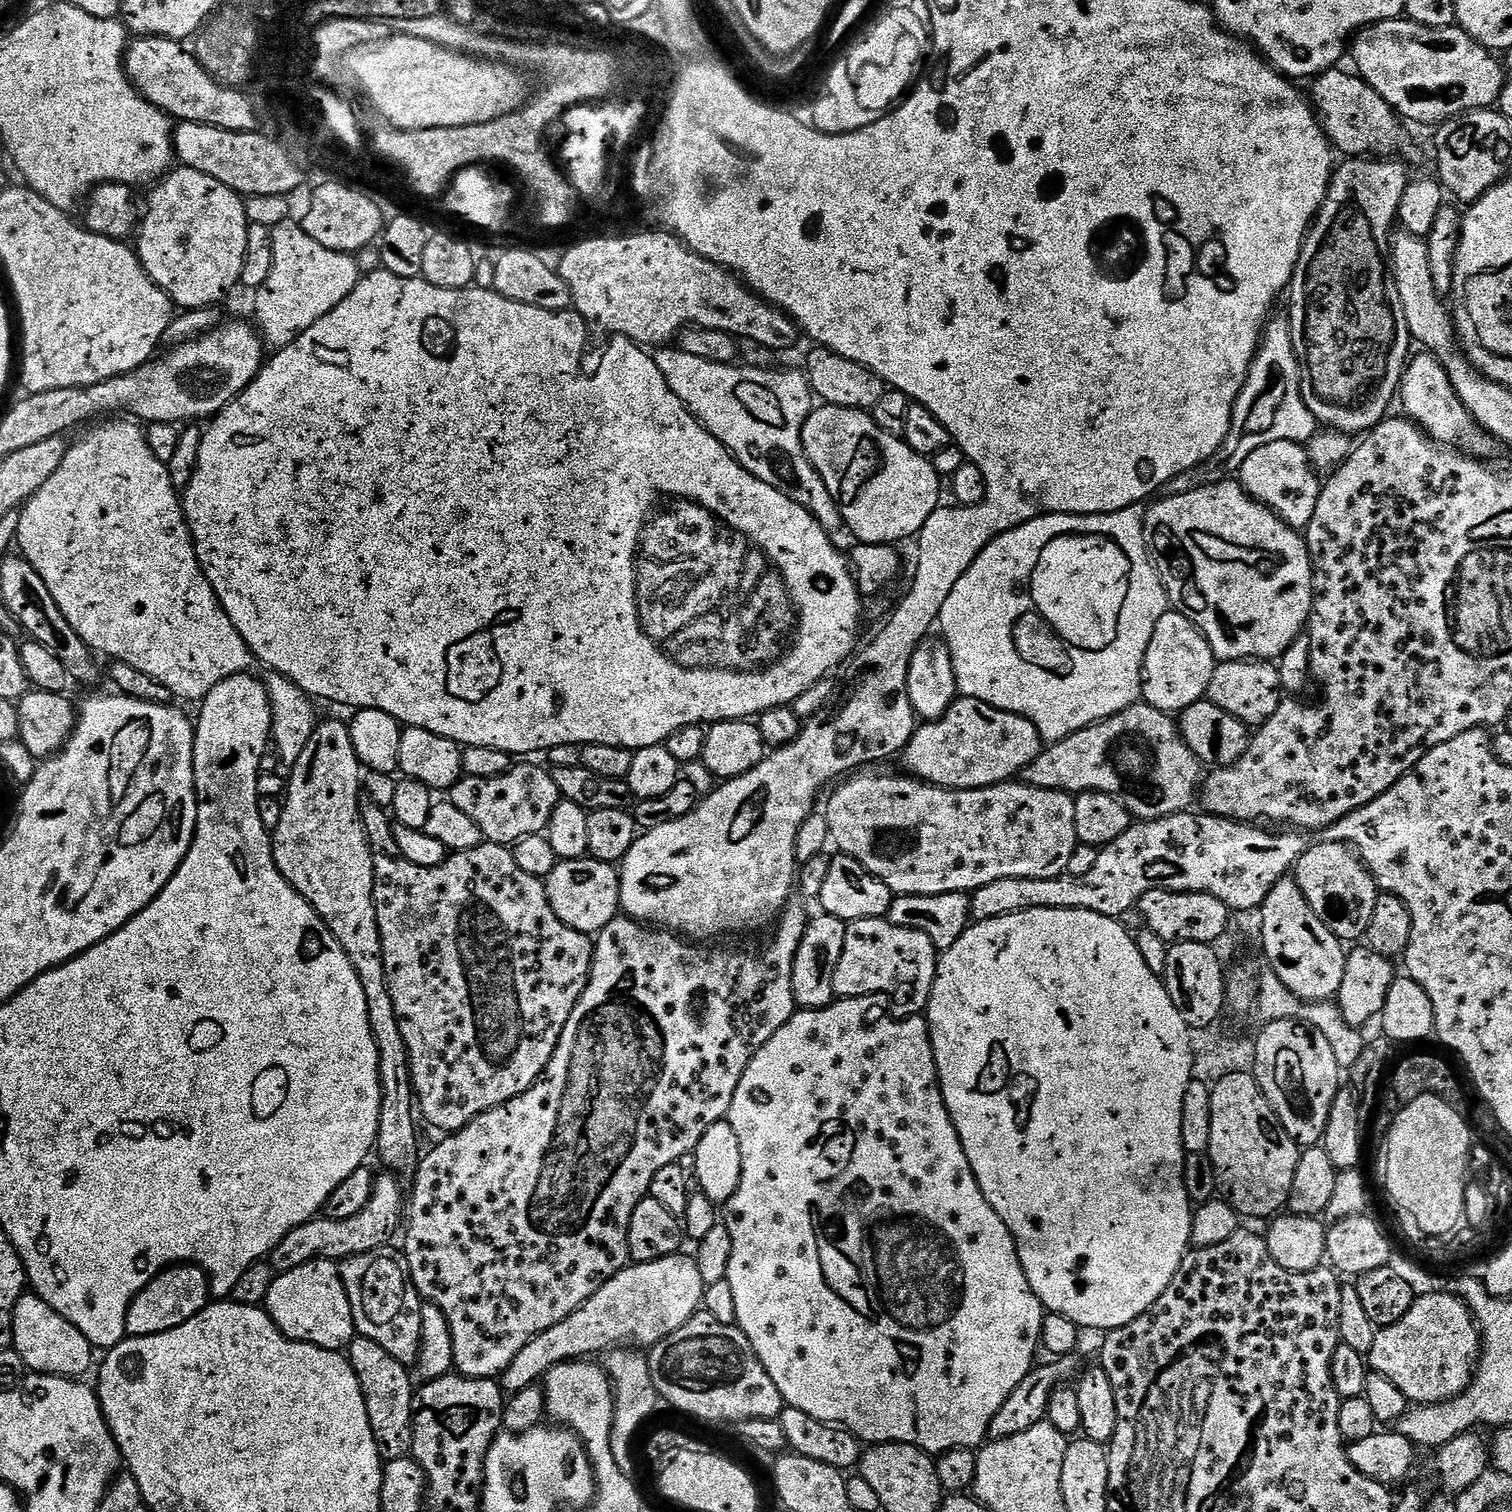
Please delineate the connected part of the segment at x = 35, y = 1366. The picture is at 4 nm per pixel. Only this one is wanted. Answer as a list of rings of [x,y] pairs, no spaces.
[[[25,1294],[14,1308],[12,1315],[12,1343],[11,1347],[22,1358],[25,1369],[29,1373],[42,1376],[67,1376],[69,1378],[84,1378],[87,1372],[93,1371],[93,1346],[54,1306],[50,1306],[41,1296]]]

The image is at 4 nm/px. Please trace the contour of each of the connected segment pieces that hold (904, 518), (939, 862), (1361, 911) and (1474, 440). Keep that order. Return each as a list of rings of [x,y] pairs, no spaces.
[[[833,404],[816,406],[813,407],[812,413],[806,418],[804,428],[800,433],[802,434],[802,446],[804,447],[806,458],[812,463],[814,470],[822,478],[822,482],[826,482],[826,490],[830,490],[834,502],[840,508],[841,521],[846,525],[846,528],[848,524],[849,530],[857,536],[855,539],[859,543],[895,545],[897,543],[896,540],[904,540],[907,536],[915,537],[922,530],[922,526],[926,526],[926,522],[937,515],[936,507],[940,504],[940,484],[942,484],[942,477],[934,470],[931,459],[927,456],[920,456],[903,438],[886,434],[886,430],[879,428],[872,421],[871,415],[867,411],[858,408],[843,408],[842,406],[834,406]]]
[[[864,770],[851,778],[845,779],[839,785],[840,789],[828,800],[826,815],[830,826],[830,840],[837,844],[839,851],[846,856],[853,856],[870,874],[882,878],[886,886],[896,896],[933,896],[934,894],[950,894],[951,892],[967,892],[969,894],[977,888],[986,886],[989,882],[998,882],[998,878],[1054,878],[1067,873],[1070,866],[1070,854],[1074,854],[1076,845],[1076,827],[1074,826],[1075,799],[1067,792],[1058,790],[1042,790],[1023,782],[1009,782],[995,784],[989,788],[975,788],[974,790],[954,790],[953,788],[939,788],[933,784],[926,784],[914,776],[899,774],[891,776],[880,770]]]
[[[1325,839],[1324,844],[1313,843],[1300,855],[1294,878],[1314,914],[1342,942],[1367,937],[1370,918],[1374,918],[1374,906],[1378,889],[1364,861],[1349,845],[1335,844]]]
[[[1431,354],[1413,355],[1400,379],[1399,403],[1404,403],[1403,415],[1417,424],[1430,440],[1444,446],[1451,446],[1473,458],[1489,458],[1498,449],[1498,442],[1488,432],[1477,426],[1472,416],[1462,406],[1458,394],[1454,394],[1454,386],[1450,386],[1450,378],[1443,366]]]

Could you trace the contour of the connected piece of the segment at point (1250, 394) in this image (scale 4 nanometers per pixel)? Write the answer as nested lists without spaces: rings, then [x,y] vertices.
[[[1284,318],[1269,319],[1264,325],[1246,382],[1236,399],[1232,411],[1232,429],[1228,431],[1224,445],[1220,447],[1218,455],[1211,456],[1198,467],[1176,476],[1175,483],[1179,491],[1188,492],[1191,488],[1204,488],[1208,484],[1220,483],[1220,460],[1226,467],[1235,469],[1241,457],[1258,446],[1266,446],[1279,440],[1307,445],[1308,441],[1317,435],[1318,421],[1302,398],[1301,375],[1300,359],[1297,358],[1292,345],[1291,324]]]

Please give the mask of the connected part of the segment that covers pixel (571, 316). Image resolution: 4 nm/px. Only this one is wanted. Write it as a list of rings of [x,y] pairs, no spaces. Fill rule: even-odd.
[[[381,270],[381,271],[378,271],[378,272],[372,272],[372,273],[370,273],[370,274],[368,274],[368,275],[361,275],[361,277],[360,277],[360,280],[359,280],[359,281],[358,281],[358,283],[357,283],[357,284],[356,284],[356,285],[355,285],[355,286],[354,286],[354,290],[353,290],[353,291],[352,291],[352,292],[351,292],[351,294],[349,294],[349,296],[347,296],[347,297],[346,297],[346,299],[344,299],[344,300],[343,300],[343,301],[342,301],[342,302],[338,302],[338,306],[334,306],[334,310],[330,310],[330,314],[326,314],[326,318],[322,318],[322,319],[321,319],[321,320],[319,320],[319,321],[318,321],[318,322],[314,322],[314,326],[310,326],[310,330],[306,330],[306,331],[305,331],[305,332],[303,332],[303,333],[302,333],[302,334],[301,334],[301,335],[300,335],[300,336],[299,336],[299,337],[298,337],[298,339],[297,339],[297,340],[296,340],[296,342],[295,342],[295,343],[294,343],[294,344],[291,344],[291,345],[290,345],[290,346],[286,346],[286,347],[285,347],[285,348],[281,348],[281,349],[279,349],[279,351],[277,351],[277,352],[276,352],[276,353],[275,353],[275,355],[273,355],[273,356],[276,356],[276,357],[274,357],[274,358],[273,358],[273,360],[272,360],[272,357],[271,357],[271,359],[269,359],[269,360],[268,360],[268,361],[267,361],[267,363],[265,363],[265,365],[264,365],[264,367],[263,367],[263,368],[261,368],[261,369],[260,369],[260,372],[259,372],[259,373],[258,373],[258,374],[257,374],[257,376],[256,376],[256,377],[255,377],[255,378],[254,378],[254,382],[250,382],[250,386],[246,386],[246,390],[242,390],[242,394],[241,394],[241,395],[240,395],[240,396],[238,396],[238,397],[236,397],[236,399],[235,399],[235,400],[233,400],[233,401],[232,401],[232,403],[231,403],[231,404],[229,404],[229,405],[228,405],[228,407],[226,407],[226,408],[223,408],[223,410],[222,410],[222,411],[220,411],[220,412],[217,412],[217,413],[216,413],[216,415],[215,415],[215,417],[214,417],[214,419],[213,419],[213,420],[212,420],[212,421],[211,421],[211,424],[212,424],[212,423],[213,423],[213,424],[212,424],[212,429],[210,429],[210,430],[209,430],[209,432],[207,432],[207,431],[205,431],[205,432],[204,432],[204,433],[203,433],[203,435],[201,435],[201,437],[200,437],[200,449],[199,449],[199,450],[198,450],[198,462],[197,462],[197,463],[196,463],[196,469],[195,469],[195,470],[194,470],[194,474],[193,474],[193,475],[192,475],[192,481],[191,481],[191,482],[189,482],[189,483],[188,483],[188,487],[187,487],[187,488],[185,488],[185,489],[183,489],[183,492],[182,492],[182,507],[183,507],[183,510],[184,510],[184,516],[185,516],[185,517],[186,517],[186,519],[188,519],[188,529],[189,529],[189,530],[190,530],[190,531],[191,531],[191,532],[192,532],[192,541],[193,541],[193,542],[194,542],[194,546],[195,546],[195,547],[196,547],[196,553],[197,553],[197,554],[198,554],[198,562],[199,562],[199,563],[200,563],[200,565],[201,565],[201,566],[202,566],[202,570],[203,570],[203,571],[204,571],[204,573],[205,573],[205,574],[206,574],[206,578],[207,578],[207,579],[208,579],[208,581],[209,581],[209,582],[210,582],[210,586],[211,586],[211,587],[212,587],[212,589],[213,589],[213,590],[214,590],[214,594],[215,594],[215,595],[216,595],[216,597],[217,597],[217,598],[218,598],[218,602],[219,602],[219,603],[220,603],[220,605],[221,605],[221,606],[222,606],[222,607],[224,607],[224,609],[225,609],[225,610],[226,610],[226,614],[227,614],[227,615],[228,615],[228,617],[229,617],[229,618],[230,618],[230,622],[234,622],[234,630],[238,630],[238,634],[242,634],[242,638],[243,638],[243,639],[244,639],[244,641],[245,641],[245,642],[246,642],[246,646],[247,646],[247,647],[248,647],[248,649],[250,649],[250,650],[251,650],[251,651],[252,651],[252,655],[253,655],[253,657],[255,657],[255,659],[256,659],[256,660],[257,660],[257,661],[259,661],[259,663],[260,663],[260,660],[261,660],[261,662],[262,662],[262,663],[264,663],[264,664],[265,664],[265,666],[266,666],[266,667],[265,667],[265,669],[268,669],[268,670],[271,670],[271,671],[273,671],[273,672],[277,672],[277,674],[278,674],[278,675],[280,675],[280,676],[284,676],[284,677],[286,677],[286,678],[287,678],[287,680],[289,680],[289,681],[290,681],[290,682],[294,682],[294,683],[295,683],[295,684],[297,684],[297,686],[299,686],[299,687],[300,687],[300,689],[302,689],[302,691],[304,691],[304,692],[305,692],[305,693],[306,693],[306,695],[307,695],[307,696],[309,696],[309,697],[310,697],[310,698],[315,698],[315,699],[316,699],[316,700],[317,700],[317,701],[319,701],[319,700],[318,700],[318,699],[320,699],[320,700],[329,700],[329,702],[330,702],[330,703],[332,703],[332,704],[345,704],[345,706],[346,706],[346,707],[348,707],[348,708],[352,708],[352,709],[351,709],[351,710],[359,710],[359,709],[362,709],[362,708],[373,708],[373,709],[374,709],[374,710],[382,710],[382,711],[383,711],[383,712],[385,712],[385,713],[386,713],[386,714],[390,714],[390,715],[391,715],[391,716],[393,716],[393,717],[394,717],[394,718],[395,718],[395,720],[397,720],[397,721],[398,721],[398,722],[399,722],[399,724],[400,724],[400,725],[402,725],[402,726],[407,726],[407,727],[409,727],[409,728],[425,728],[425,729],[426,729],[426,730],[430,730],[430,731],[431,731],[431,732],[433,732],[433,733],[434,733],[434,734],[438,734],[438,735],[439,735],[439,736],[441,736],[441,737],[442,737],[442,738],[450,738],[450,739],[451,739],[451,740],[453,740],[453,741],[454,741],[454,742],[455,742],[455,743],[456,743],[456,744],[459,744],[459,745],[461,745],[461,746],[490,746],[490,747],[491,747],[491,748],[493,748],[493,749],[494,749],[494,750],[502,750],[502,751],[503,751],[503,752],[507,752],[507,753],[508,753],[508,755],[509,755],[509,756],[511,756],[511,757],[513,757],[513,758],[528,758],[528,757],[531,757],[531,756],[528,756],[528,755],[530,755],[530,754],[531,754],[531,752],[540,752],[540,754],[544,754],[544,753],[547,753],[547,751],[548,751],[548,749],[549,749],[549,748],[553,748],[553,747],[554,747],[554,746],[562,746],[562,745],[563,745],[563,744],[579,744],[579,745],[581,745],[581,746],[583,746],[583,745],[585,745],[585,744],[609,744],[609,745],[610,745],[610,746],[622,746],[622,747],[623,747],[623,748],[631,748],[631,749],[633,749],[633,750],[635,750],[635,749],[638,749],[638,748],[645,748],[645,747],[646,747],[646,746],[654,746],[654,745],[655,745],[655,744],[664,744],[664,743],[665,743],[665,742],[667,742],[667,741],[668,741],[668,739],[669,739],[669,738],[670,738],[670,734],[674,734],[674,733],[675,733],[675,732],[676,732],[676,731],[677,731],[677,730],[679,730],[679,729],[680,729],[680,728],[685,728],[685,727],[686,727],[686,726],[694,726],[694,725],[695,725],[695,724],[699,724],[699,725],[701,725],[701,726],[711,726],[711,725],[714,725],[714,724],[721,724],[721,722],[722,722],[722,721],[724,721],[724,720],[747,720],[747,719],[749,719],[749,718],[759,718],[759,717],[760,717],[760,716],[761,716],[761,715],[763,715],[763,713],[764,713],[764,712],[766,712],[766,711],[770,711],[770,710],[774,710],[774,709],[775,709],[775,708],[787,708],[787,707],[789,707],[789,706],[790,706],[790,705],[792,705],[792,704],[793,704],[793,703],[794,703],[794,702],[795,702],[795,700],[796,700],[796,699],[798,699],[798,698],[799,698],[799,696],[801,696],[801,695],[802,695],[802,694],[806,694],[806,690],[810,690],[810,686],[814,686],[814,685],[815,685],[815,684],[816,684],[816,683],[818,683],[818,681],[819,681],[819,680],[823,680],[823,679],[825,679],[825,678],[828,678],[828,677],[831,677],[831,676],[832,676],[832,675],[833,675],[833,673],[832,673],[832,671],[834,671],[834,670],[835,670],[835,668],[836,668],[836,667],[838,667],[838,666],[839,666],[839,664],[840,664],[840,663],[842,663],[842,662],[843,662],[843,660],[844,660],[844,659],[846,659],[846,660],[845,660],[845,661],[847,661],[847,660],[848,660],[848,659],[849,659],[849,657],[851,657],[851,656],[852,656],[852,655],[853,655],[853,653],[855,653],[855,652],[856,652],[856,651],[857,651],[857,648],[856,648],[856,639],[858,639],[858,638],[859,638],[859,636],[860,636],[860,603],[862,603],[862,597],[861,597],[861,594],[860,594],[860,592],[859,592],[859,590],[858,590],[858,589],[857,589],[857,588],[856,588],[856,580],[855,580],[855,578],[853,578],[853,576],[852,576],[852,569],[851,569],[851,567],[850,567],[850,560],[849,560],[849,557],[848,557],[848,556],[847,556],[847,555],[845,555],[845,553],[844,553],[844,556],[843,556],[843,554],[842,554],[842,553],[840,553],[840,552],[839,552],[839,550],[838,550],[838,549],[836,549],[836,548],[835,548],[835,546],[834,546],[834,545],[832,545],[832,540],[831,540],[831,538],[830,538],[830,537],[828,537],[828,536],[831,536],[831,535],[830,535],[830,532],[829,532],[829,529],[827,529],[827,528],[823,528],[823,526],[821,526],[821,525],[820,525],[820,523],[818,523],[818,521],[816,521],[816,520],[815,520],[815,518],[814,518],[814,517],[812,517],[812,515],[811,515],[811,514],[810,514],[810,513],[808,513],[808,511],[806,511],[806,510],[805,510],[805,508],[803,508],[803,507],[802,507],[802,506],[798,506],[798,502],[794,502],[794,501],[793,501],[793,500],[791,500],[791,499],[790,499],[790,498],[786,498],[786,494],[782,494],[782,493],[781,493],[781,492],[779,492],[779,491],[778,491],[778,490],[774,490],[774,486],[766,486],[766,482],[762,482],[762,481],[761,481],[761,480],[759,480],[759,478],[757,478],[757,477],[756,477],[756,476],[755,476],[755,475],[754,475],[754,474],[750,474],[750,473],[749,473],[749,472],[748,472],[748,471],[746,471],[746,469],[744,469],[744,467],[743,467],[743,466],[742,466],[742,465],[740,465],[740,463],[738,463],[738,461],[736,461],[736,460],[735,460],[735,458],[734,458],[734,457],[733,457],[733,456],[732,456],[732,453],[731,453],[731,452],[729,452],[729,451],[728,451],[728,449],[727,449],[727,448],[725,448],[725,447],[724,447],[724,443],[722,443],[722,441],[720,441],[720,440],[719,440],[719,439],[718,439],[718,438],[714,438],[714,437],[713,437],[713,436],[712,436],[712,435],[711,435],[711,434],[709,434],[709,433],[708,433],[708,429],[707,429],[707,428],[705,428],[705,427],[704,427],[704,425],[703,425],[703,424],[701,424],[701,423],[700,423],[700,421],[699,421],[699,420],[697,420],[697,419],[696,419],[696,417],[695,417],[695,416],[693,416],[693,415],[692,415],[692,413],[691,413],[691,412],[689,412],[689,411],[688,411],[688,408],[687,408],[687,406],[686,406],[686,405],[684,405],[684,403],[683,403],[683,402],[682,402],[682,398],[678,398],[678,394],[674,394],[674,390],[670,390],[670,386],[669,386],[669,385],[668,385],[668,383],[667,383],[667,382],[666,382],[666,378],[665,378],[665,377],[664,377],[664,375],[663,375],[663,374],[662,374],[662,370],[658,370],[658,366],[657,366],[657,365],[656,365],[656,362],[655,362],[655,359],[653,359],[653,357],[652,357],[652,356],[651,356],[651,355],[649,355],[649,356],[647,356],[647,354],[646,354],[646,353],[644,353],[644,352],[647,352],[647,351],[645,351],[645,349],[644,349],[644,348],[643,348],[643,347],[641,347],[641,345],[638,345],[638,344],[635,344],[635,343],[634,343],[634,342],[633,342],[633,341],[632,341],[632,340],[627,340],[627,339],[626,339],[626,337],[624,337],[624,336],[616,336],[616,337],[615,337],[615,338],[612,338],[612,339],[609,339],[609,340],[612,340],[612,341],[610,341],[610,342],[609,342],[609,344],[608,344],[608,349],[606,349],[606,350],[605,350],[605,352],[604,352],[604,357],[602,357],[602,358],[601,358],[601,360],[600,360],[600,365],[598,365],[598,366],[597,366],[597,368],[596,368],[596,377],[592,377],[592,376],[580,376],[580,359],[582,359],[582,358],[583,358],[583,356],[584,356],[584,339],[586,339],[586,338],[587,338],[587,336],[588,336],[588,332],[587,332],[587,330],[586,330],[586,329],[584,329],[584,327],[586,327],[586,321],[585,321],[585,319],[584,319],[584,317],[583,317],[583,316],[581,316],[581,315],[580,315],[580,313],[579,313],[579,312],[577,312],[577,311],[575,311],[575,310],[565,310],[565,311],[563,311],[563,312],[551,312],[551,311],[550,311],[550,310],[542,310],[542,309],[541,309],[541,308],[539,308],[539,307],[538,307],[538,306],[526,306],[526,305],[525,305],[525,304],[523,304],[523,303],[522,303],[522,302],[514,302],[514,301],[513,301],[513,300],[511,300],[511,299],[510,299],[510,298],[506,298],[506,297],[505,297],[505,296],[500,296],[500,295],[499,295],[499,294],[498,294],[498,293],[496,293],[496,291],[494,291],[494,290],[493,290],[493,289],[480,289],[480,288],[477,288],[477,287],[475,287],[475,286],[469,286],[469,287],[466,287],[466,288],[443,288],[443,287],[442,287],[442,286],[434,286],[434,285],[433,285],[433,284],[432,284],[432,283],[430,283],[430,282],[429,282],[429,281],[428,281],[428,280],[426,280],[426,279],[423,279],[423,278],[398,278],[398,277],[397,277],[397,276],[395,276],[395,275],[394,275],[394,274],[390,274],[390,273],[389,273],[389,272],[385,272],[385,271],[383,271],[383,270]]]

